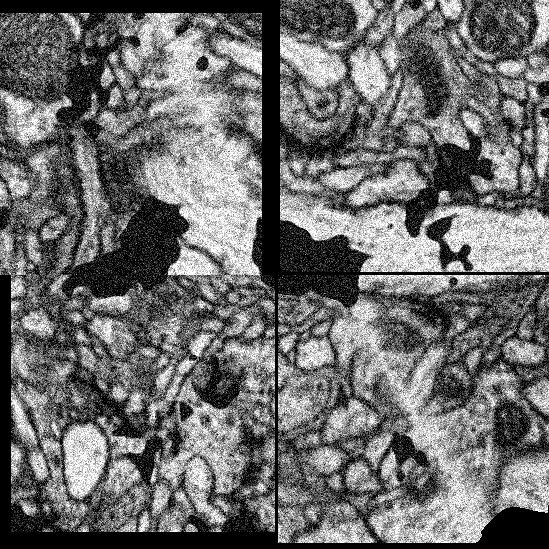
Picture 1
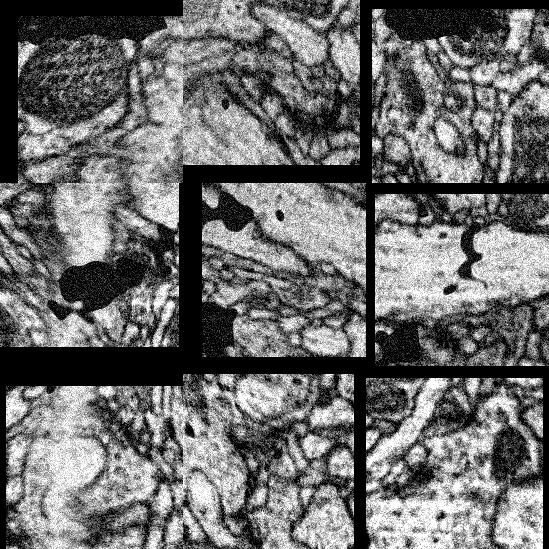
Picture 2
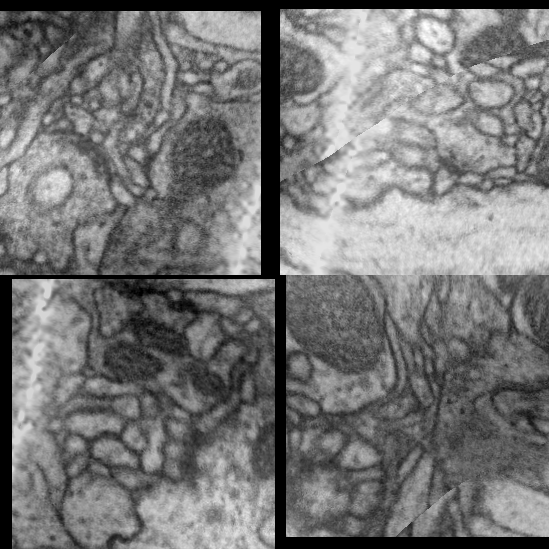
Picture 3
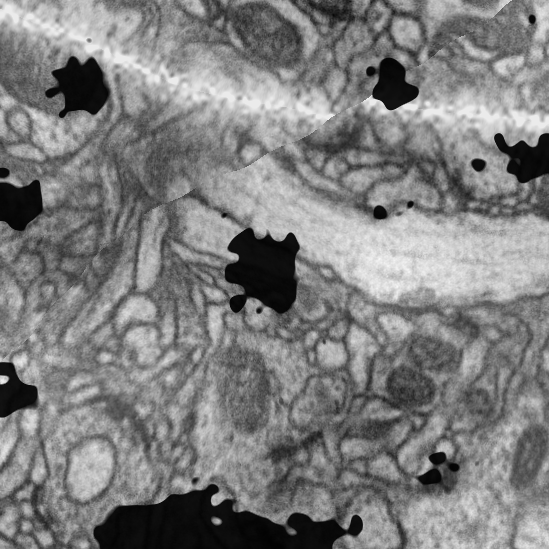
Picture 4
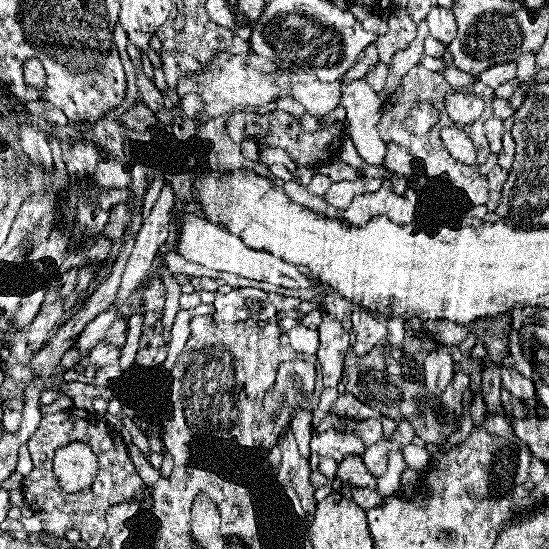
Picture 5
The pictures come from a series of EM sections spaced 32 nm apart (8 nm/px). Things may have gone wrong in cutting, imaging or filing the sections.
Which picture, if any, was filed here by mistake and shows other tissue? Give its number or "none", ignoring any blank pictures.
none

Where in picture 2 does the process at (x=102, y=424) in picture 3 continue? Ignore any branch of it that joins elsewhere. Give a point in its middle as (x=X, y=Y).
(x=314, y=445)

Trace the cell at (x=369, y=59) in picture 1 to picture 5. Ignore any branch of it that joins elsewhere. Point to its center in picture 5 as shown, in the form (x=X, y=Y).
(x=365, y=110)

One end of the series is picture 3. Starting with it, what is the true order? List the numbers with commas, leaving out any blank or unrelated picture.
3, 5, 4, 2, 1

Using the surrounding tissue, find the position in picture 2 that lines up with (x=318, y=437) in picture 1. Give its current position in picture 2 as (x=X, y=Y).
(x=302, y=426)

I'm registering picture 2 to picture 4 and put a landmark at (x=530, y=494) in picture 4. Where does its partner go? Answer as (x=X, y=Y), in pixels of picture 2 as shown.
(x=511, y=489)

